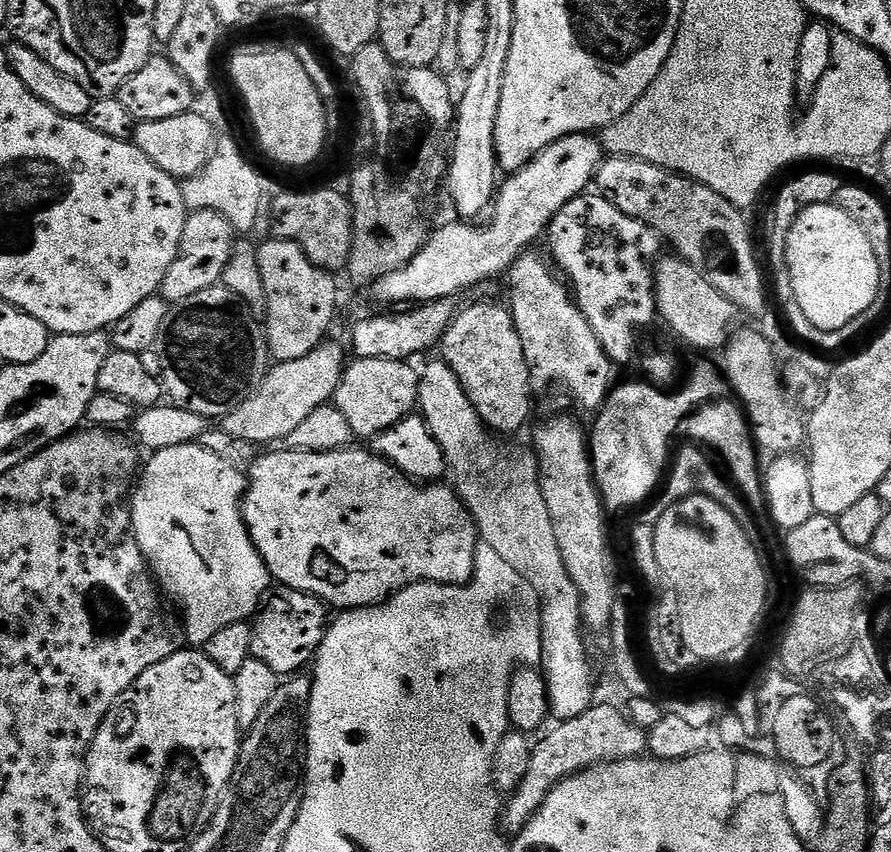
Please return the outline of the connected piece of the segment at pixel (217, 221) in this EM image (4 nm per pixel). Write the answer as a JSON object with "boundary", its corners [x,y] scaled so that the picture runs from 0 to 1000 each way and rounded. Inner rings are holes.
{"boundary":[[[227,246],[212,252],[209,265],[204,270],[204,284],[200,289],[200,303],[195,303],[195,312],[186,317],[186,326],[182,326],[178,346],[190,358],[209,354],[209,350],[218,350],[218,345],[227,345],[227,340],[241,338],[250,330],[254,308],[258,308],[258,298],[263,290],[263,269],[260,262],[249,251],[240,246]]]}

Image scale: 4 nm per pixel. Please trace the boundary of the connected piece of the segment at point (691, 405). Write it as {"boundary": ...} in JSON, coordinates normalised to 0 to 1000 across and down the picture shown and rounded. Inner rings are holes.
{"boundary":[[[799,427],[779,428],[763,460],[754,461],[750,460],[754,458],[731,448],[722,450],[692,450],[667,488],[664,512],[662,507],[664,561],[669,565],[669,575],[679,597],[686,600],[687,596],[691,601],[709,596],[742,572],[743,560],[752,545],[750,520],[754,511],[760,511],[765,494],[787,474],[809,468],[815,460],[809,433]]]}

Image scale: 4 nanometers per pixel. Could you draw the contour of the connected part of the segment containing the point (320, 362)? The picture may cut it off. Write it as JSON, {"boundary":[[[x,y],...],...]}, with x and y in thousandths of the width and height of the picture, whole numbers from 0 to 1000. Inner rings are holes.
{"boundary":[[[371,401],[358,404],[339,420],[320,423],[302,431],[300,441],[288,453],[286,462],[276,472],[272,472],[267,481],[246,489],[246,506],[254,508],[263,519],[316,519],[321,509],[325,509],[325,505],[331,505],[347,486],[352,486],[352,481],[357,481],[376,466],[387,431],[385,406]]]}

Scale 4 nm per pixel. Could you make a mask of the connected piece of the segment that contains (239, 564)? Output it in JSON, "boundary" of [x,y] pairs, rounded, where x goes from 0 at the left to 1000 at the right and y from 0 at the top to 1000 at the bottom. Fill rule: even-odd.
{"boundary":[[[223,519],[219,521],[205,521],[204,523],[191,523],[191,528],[182,528],[181,531],[169,532],[165,536],[166,546],[160,546],[159,558],[156,560],[155,567],[152,569],[150,576],[146,582],[146,595],[148,597],[148,629],[155,636],[155,641],[159,646],[163,657],[168,663],[168,670],[178,689],[182,691],[183,698],[189,700],[195,708],[202,712],[202,718],[207,722],[204,727],[204,746],[208,752],[211,751],[212,757],[227,758],[231,754],[236,754],[236,748],[245,739],[249,739],[254,735],[258,735],[263,730],[278,730],[287,722],[294,705],[302,698],[303,689],[306,684],[304,674],[301,671],[300,664],[296,662],[295,655],[290,650],[290,646],[285,641],[285,636],[281,631],[278,620],[274,615],[274,574],[276,572],[276,559],[272,553],[268,554],[258,541],[248,532],[238,531],[233,526],[228,526]]]}

